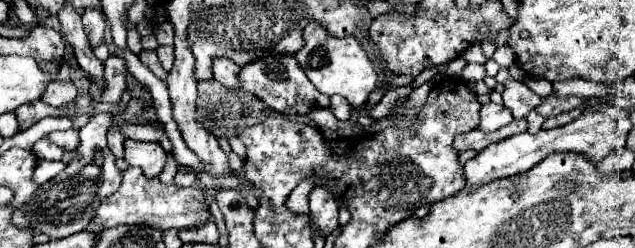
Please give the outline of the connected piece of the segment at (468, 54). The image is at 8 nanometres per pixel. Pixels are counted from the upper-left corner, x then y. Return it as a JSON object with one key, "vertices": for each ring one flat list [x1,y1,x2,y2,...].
{"vertices":[[470,46,464,54,462,54,462,58,466,60,466,62,476,62,476,64,486,64,486,56,482,54,482,50,480,50,480,46]]}

